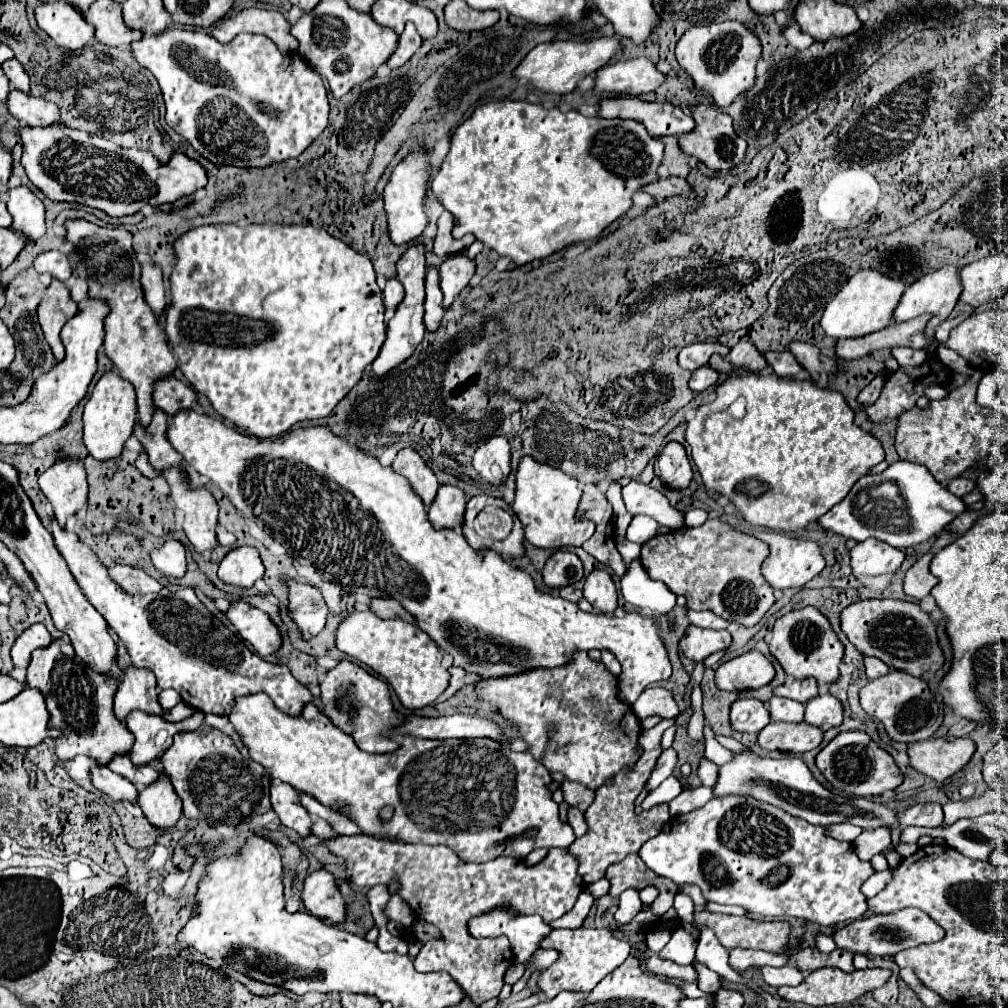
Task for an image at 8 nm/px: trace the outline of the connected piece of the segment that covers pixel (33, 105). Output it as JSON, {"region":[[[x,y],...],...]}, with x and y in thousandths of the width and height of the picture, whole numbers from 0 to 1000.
{"region":[[[12,88],[8,92],[6,104],[8,104],[8,112],[14,114],[16,118],[20,118],[24,124],[46,126],[46,124],[58,122],[58,118],[60,118],[58,106],[54,102],[36,98],[36,96],[22,92],[18,88]]]}

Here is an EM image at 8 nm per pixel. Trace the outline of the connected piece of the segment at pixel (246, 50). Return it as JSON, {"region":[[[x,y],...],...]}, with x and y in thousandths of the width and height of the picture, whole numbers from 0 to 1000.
{"region":[[[177,27],[161,35],[141,37],[129,45],[129,53],[155,76],[165,102],[165,122],[214,164],[266,166],[294,158],[325,124],[325,96],[317,74],[296,53],[278,53],[262,35],[240,33],[220,45],[206,33]]]}

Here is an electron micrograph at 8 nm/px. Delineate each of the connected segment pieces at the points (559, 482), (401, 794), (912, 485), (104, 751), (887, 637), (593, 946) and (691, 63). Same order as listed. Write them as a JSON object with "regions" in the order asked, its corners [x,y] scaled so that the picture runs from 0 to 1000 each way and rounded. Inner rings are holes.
{"regions":[[[[524,453],[516,457],[512,469],[512,495],[508,505],[514,511],[520,523],[520,533],[526,541],[534,545],[560,545],[575,543],[579,537],[583,537],[589,529],[589,519],[569,513],[575,493],[577,485],[571,475],[565,475],[565,471],[560,471],[556,465],[548,465]]],[[[254,688],[254,689],[244,689],[244,691],[234,693],[234,701],[230,703],[230,709],[228,709],[226,713],[228,713],[228,717],[232,719],[232,723],[238,727],[242,739],[244,739],[246,745],[248,745],[248,751],[250,751],[254,757],[258,757],[264,765],[268,765],[268,771],[270,771],[270,773],[282,775],[282,777],[290,779],[294,785],[300,785],[300,787],[310,789],[312,793],[315,793],[315,795],[317,795],[319,799],[323,799],[323,801],[329,801],[329,803],[333,801],[333,803],[335,803],[337,797],[339,797],[339,801],[343,803],[347,814],[351,814],[363,828],[369,828],[369,830],[385,830],[385,832],[399,834],[399,836],[421,836],[421,838],[435,838],[435,836],[438,836],[438,838],[446,840],[460,856],[480,856],[480,854],[486,854],[495,849],[505,849],[519,853],[526,844],[532,841],[546,842],[546,840],[558,840],[558,842],[562,842],[562,840],[565,840],[567,834],[571,832],[569,826],[567,826],[567,820],[565,820],[563,816],[560,816],[560,814],[556,813],[556,809],[554,809],[554,797],[548,793],[548,785],[546,785],[546,779],[548,779],[546,767],[540,765],[540,761],[536,761],[536,757],[532,757],[532,753],[528,753],[528,749],[524,751],[522,747],[510,747],[510,745],[506,745],[504,741],[496,739],[496,737],[490,735],[490,733],[478,731],[478,733],[440,733],[440,735],[431,733],[431,735],[427,735],[427,733],[415,733],[415,731],[407,731],[407,729],[401,729],[401,727],[393,727],[393,729],[389,731],[389,735],[397,737],[397,741],[395,741],[393,745],[389,745],[389,747],[371,749],[371,747],[363,747],[363,745],[355,743],[355,739],[351,737],[349,729],[345,729],[345,727],[341,727],[337,721],[333,721],[312,697],[308,697],[306,701],[302,701],[302,705],[300,705],[298,711],[288,711],[288,709],[282,709],[280,705],[274,705],[272,697],[266,695],[264,689],[258,689],[258,688]],[[381,801],[389,801],[389,803],[391,803],[391,807],[389,807],[389,811],[387,811],[385,814],[377,813],[377,805],[379,805]],[[526,820],[532,820],[532,822],[534,822],[533,827],[527,831],[517,830],[522,822],[526,822]],[[506,829],[511,830],[510,836],[497,837],[492,840],[492,835],[503,832]]],[[[889,457],[881,461],[881,465],[873,471],[851,475],[843,485],[843,489],[839,491],[839,495],[835,495],[819,511],[815,511],[812,519],[821,527],[837,531],[839,535],[859,537],[867,533],[885,543],[899,545],[899,543],[913,541],[921,535],[929,535],[933,533],[933,529],[940,529],[942,519],[956,507],[958,507],[956,497],[940,489],[938,483],[933,481],[917,461],[909,461],[903,457]],[[875,479],[887,479],[895,495],[889,497],[867,495],[865,483],[871,483]]],[[[52,636],[52,640],[34,646],[28,660],[26,682],[34,682],[44,689],[50,707],[48,721],[62,725],[60,731],[52,733],[56,751],[60,755],[69,755],[75,749],[87,749],[97,755],[97,759],[107,759],[113,751],[129,747],[133,731],[125,719],[111,709],[117,676],[91,666],[79,652],[75,652],[69,638],[62,640]]],[[[859,594],[841,600],[833,610],[835,626],[841,636],[855,648],[877,656],[883,664],[899,666],[907,672],[929,668],[935,658],[935,646],[929,634],[929,620],[909,598],[889,594]]],[[[550,922],[536,939],[556,943],[554,953],[540,961],[538,969],[534,971],[536,983],[542,987],[542,991],[552,989],[556,983],[587,983],[625,947],[625,938],[609,930],[605,922]]],[[[708,23],[702,27],[685,27],[671,45],[675,66],[687,76],[688,86],[702,92],[710,106],[722,106],[750,80],[750,64],[756,53],[754,41],[736,23]]]]}

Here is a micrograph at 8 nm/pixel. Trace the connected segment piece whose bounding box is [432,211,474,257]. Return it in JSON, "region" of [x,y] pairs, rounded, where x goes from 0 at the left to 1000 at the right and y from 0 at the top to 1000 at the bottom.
{"region":[[[440,209],[435,217],[435,231],[433,231],[433,237],[431,237],[431,247],[429,247],[435,255],[452,253],[452,251],[460,249],[470,239],[468,233],[462,233],[458,237],[450,237],[448,225],[450,225],[450,215],[444,209]]]}

